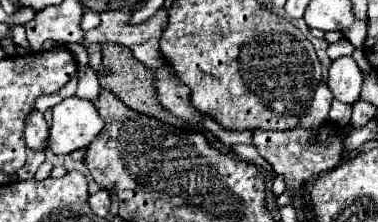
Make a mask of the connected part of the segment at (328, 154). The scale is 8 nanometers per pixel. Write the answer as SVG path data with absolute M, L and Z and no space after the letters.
M321 81L321 85L315 91L313 97L313 107L311 111L303 117L303 123L291 131L255 131L253 133L253 145L259 149L259 153L273 165L277 175L283 175L287 181L287 187L295 189L305 181L309 183L315 179L319 173L333 169L335 165L341 163L341 151L343 151L343 141L337 135L337 129L329 123L329 107L331 107L331 91L329 87Z

